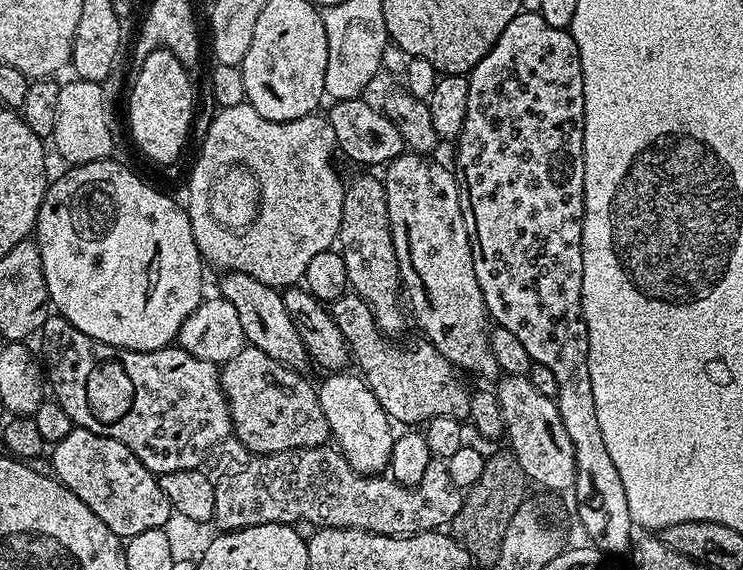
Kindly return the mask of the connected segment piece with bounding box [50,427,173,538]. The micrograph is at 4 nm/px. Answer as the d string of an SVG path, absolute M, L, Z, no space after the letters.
M73 427L66 438L55 441L50 448L55 479L64 484L74 495L82 498L115 536L127 538L142 534L142 530L164 528L171 518L172 504L162 494L159 479L122 442L94 434L85 428Z

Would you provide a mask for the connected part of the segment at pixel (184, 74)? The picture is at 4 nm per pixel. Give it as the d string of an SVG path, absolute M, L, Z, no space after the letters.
M165 48L154 50L139 62L140 69L136 72L132 93L128 96L128 128L132 131L132 140L140 147L142 155L149 156L156 164L172 164L179 158L180 151L188 140L188 131L192 128L192 107L195 106L196 100L192 97L189 69L182 62L178 62L178 58L174 58L174 54Z

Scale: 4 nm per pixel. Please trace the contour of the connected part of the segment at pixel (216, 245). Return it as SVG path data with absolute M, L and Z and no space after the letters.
M247 102L238 106L219 109L217 116L208 124L208 133L204 136L204 145L196 156L196 165L192 168L192 177L188 180L188 204L186 211L190 218L190 226L194 230L194 242L200 251L200 258L205 265L216 268L224 268L225 273L248 272L250 278L258 278L258 282L266 282L266 286L283 290L299 285L306 274L306 266L318 254L329 251L337 243L340 234L340 223L342 222L342 202L344 201L345 185L340 184L340 176L336 168L331 164L332 152L337 151L334 130L328 125L323 115L313 114L304 116L301 120L290 122L274 122L262 118L258 110Z

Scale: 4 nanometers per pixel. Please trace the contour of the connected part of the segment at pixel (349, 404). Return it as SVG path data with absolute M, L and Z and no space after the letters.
M345 370L323 377L325 380L318 384L320 405L326 414L331 439L344 461L356 472L380 474L390 465L390 454L396 441L392 432L394 424L363 379L356 374L351 376L350 373Z

